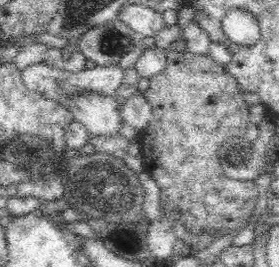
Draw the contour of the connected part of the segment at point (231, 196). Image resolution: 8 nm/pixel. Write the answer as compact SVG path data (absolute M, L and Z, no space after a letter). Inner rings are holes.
M167 50L167 68L158 76L149 80L149 88L144 93L152 107L152 117L148 126L139 132L141 158L145 172L151 174L161 190L161 208L178 206L185 228L191 228L193 234L200 230L211 230L227 234L240 227L252 215L258 191L253 181L230 179L220 163L220 148L230 139L244 137L250 125L249 105L244 101L247 93L237 80L208 55L202 56Z

